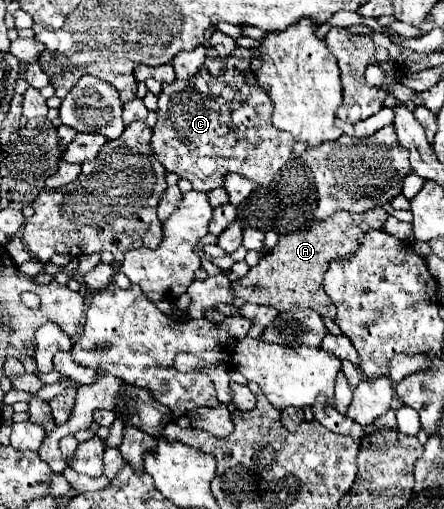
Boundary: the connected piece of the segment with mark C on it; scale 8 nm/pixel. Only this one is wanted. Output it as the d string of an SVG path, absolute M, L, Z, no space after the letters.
M238 48L230 58L220 58L214 50L210 50L196 76L188 78L188 82L174 80L172 84L162 86L158 96L158 122L154 126L150 146L168 172L188 180L196 190L210 192L224 186L224 178L232 172L238 172L258 184L270 184L278 170L292 158L294 138L272 126L272 100L264 90L260 90L260 84L252 74L252 53L252 48Z

